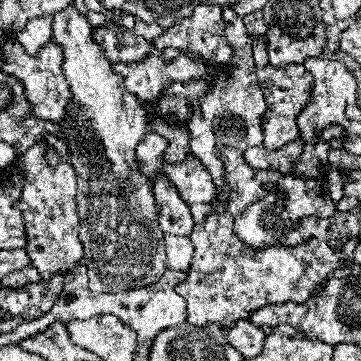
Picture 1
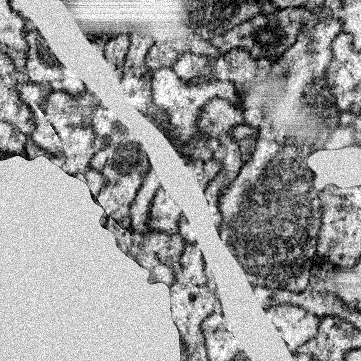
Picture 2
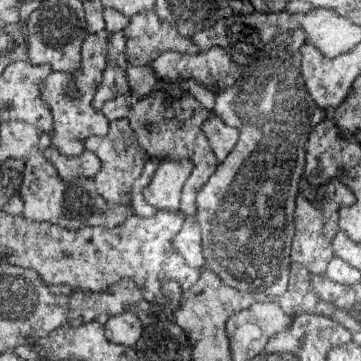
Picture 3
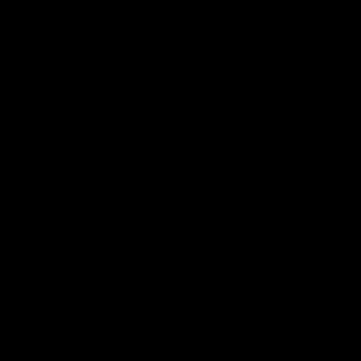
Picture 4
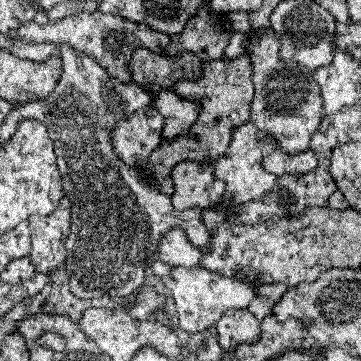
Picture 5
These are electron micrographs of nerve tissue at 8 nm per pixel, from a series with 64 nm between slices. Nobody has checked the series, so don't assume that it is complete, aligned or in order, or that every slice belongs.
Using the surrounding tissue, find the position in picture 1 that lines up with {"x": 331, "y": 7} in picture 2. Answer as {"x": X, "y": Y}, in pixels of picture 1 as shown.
{"x": 68, "y": 22}

